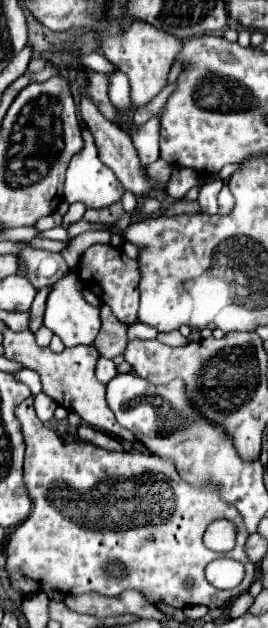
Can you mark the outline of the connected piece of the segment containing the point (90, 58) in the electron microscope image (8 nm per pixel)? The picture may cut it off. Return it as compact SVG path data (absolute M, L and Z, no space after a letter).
M90 52L90 54L82 54L82 64L96 70L96 72L104 72L108 74L108 68L114 68L102 54L98 52Z

